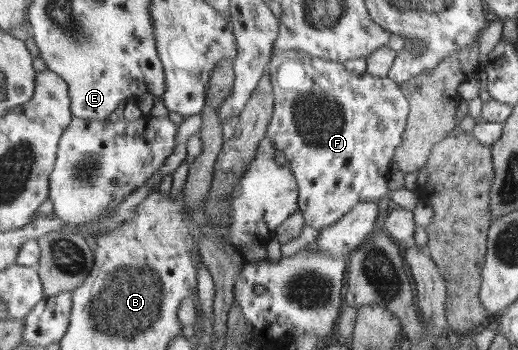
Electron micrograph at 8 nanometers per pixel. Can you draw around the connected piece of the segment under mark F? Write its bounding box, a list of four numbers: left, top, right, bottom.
[267,51,411,232]

